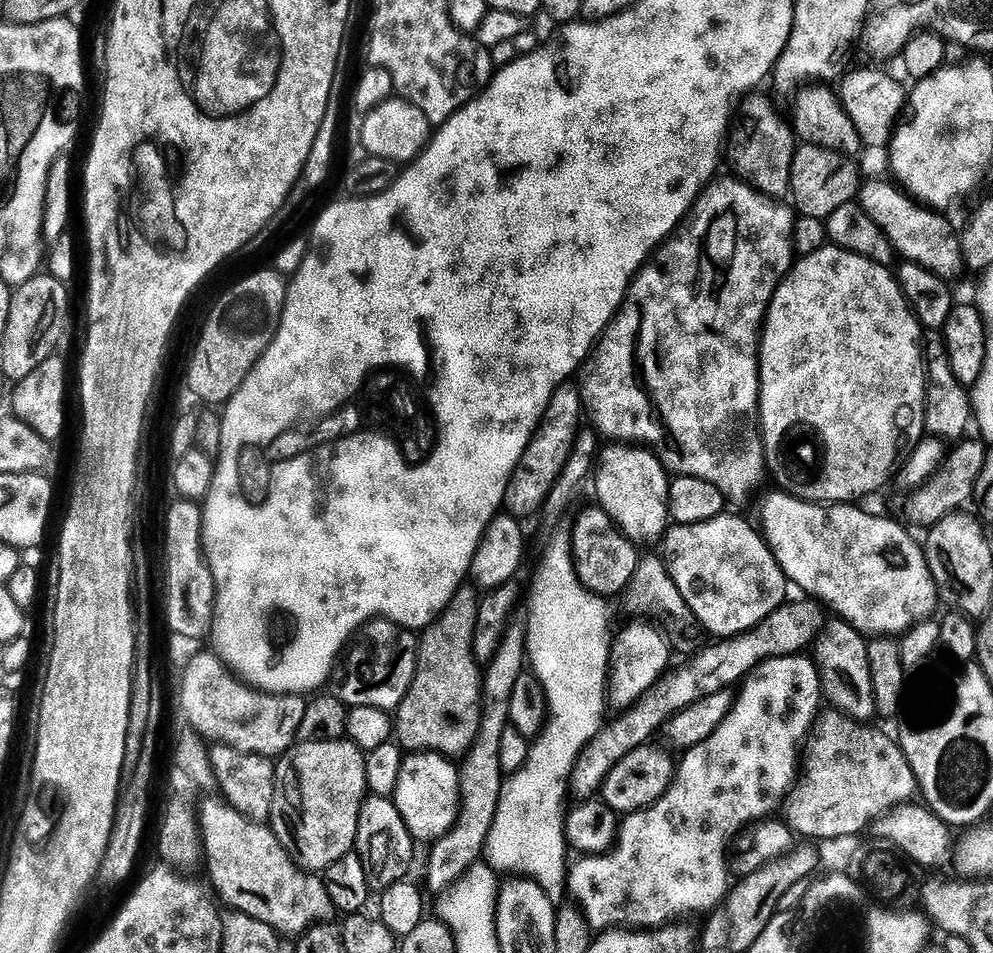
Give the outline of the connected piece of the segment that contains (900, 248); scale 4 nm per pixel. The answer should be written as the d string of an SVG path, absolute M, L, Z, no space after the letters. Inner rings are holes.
M868 179L861 185L860 187L860 194L858 197L858 203L860 205L861 208L863 208L864 210L866 210L866 214L869 214L870 218L872 221L874 221L874 223L879 226L879 228L885 233L887 234L887 238L888 240L891 242L893 249L900 255L900 253L904 256L902 257L905 261L911 262L911 263L918 263L920 265L922 265L924 268L928 268L929 270L931 270L932 273L934 273L936 276L940 276L942 277L942 279L946 280L946 281L955 281L954 278L959 274L960 270L964 268L964 256L963 256L963 252L962 252L962 243L961 243L961 239L959 238L959 235L955 234L951 224L945 219L947 218L945 215L942 215L941 213L938 213L937 211L934 211L933 209L930 209L929 207L920 205L918 207L918 209L916 210L916 212L918 212L918 216L916 216L916 214L904 214L904 212L900 212L900 214L898 214L898 212L896 212L896 210L900 210L900 208L896 208L896 204L900 204L900 206L904 206L904 208L902 208L902 210L906 210L906 208L908 208L908 206L910 206L910 210L912 210L912 208L915 208L915 206L917 206L917 204L919 204L915 199L912 199L901 187L898 187L895 183L892 183L889 179L884 179L884 180L870 180L868 181ZM888 190L892 190L892 192L894 192L894 194L896 194L896 196L900 196L900 198L902 198L902 202L904 202L904 204L900 204L900 200L898 200L898 202L896 202L896 200L888 200Z

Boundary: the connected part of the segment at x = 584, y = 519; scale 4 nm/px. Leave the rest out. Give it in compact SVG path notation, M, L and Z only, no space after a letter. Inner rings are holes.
M593 506L593 508L588 509L579 519L575 519L572 531L572 558L576 574L581 583L583 583L589 591L605 598L612 598L612 595L616 593L616 595L619 595L626 590L640 561L640 558L622 558L620 546L627 544L629 539L625 537L623 531L617 526L611 527L613 522L612 516L608 515L608 513L599 507Z

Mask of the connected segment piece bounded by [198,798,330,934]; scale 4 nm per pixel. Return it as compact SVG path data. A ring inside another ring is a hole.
M212 798L199 805L198 827L213 887L227 907L286 934L309 931L316 918L329 909L325 881L299 869L271 827L236 814L233 806Z

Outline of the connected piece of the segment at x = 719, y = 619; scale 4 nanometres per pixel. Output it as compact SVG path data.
M721 514L715 520L707 520L702 524L676 524L674 534L678 538L682 537L682 540L672 540L664 548L663 555L673 582L693 612L695 623L704 627L712 638L731 638L749 632L789 599L788 577L780 569L780 563L774 558L767 540L753 528L744 520L731 520L728 514Z

